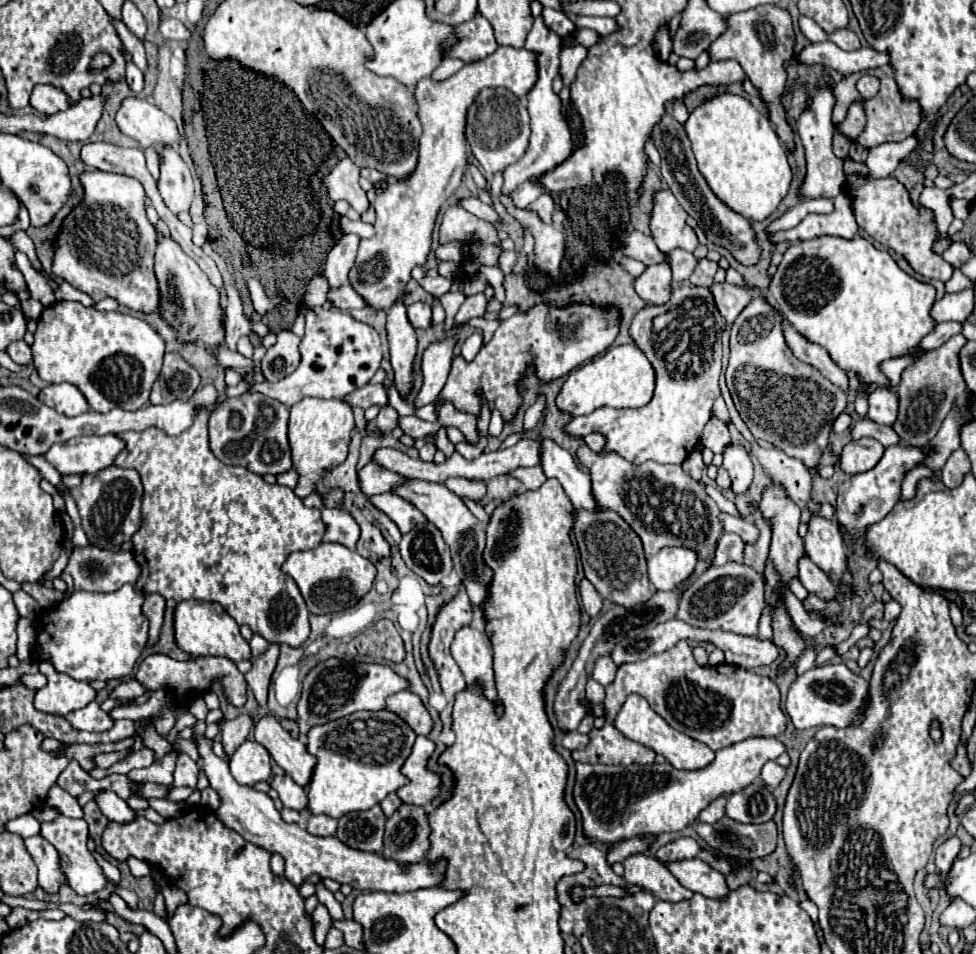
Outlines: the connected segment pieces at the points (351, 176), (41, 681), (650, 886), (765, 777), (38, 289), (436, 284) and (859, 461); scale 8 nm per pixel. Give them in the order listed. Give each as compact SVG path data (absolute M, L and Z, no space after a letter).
M346 157L328 173L326 187L328 187L328 195L334 201L346 199L358 213L364 213L368 211L370 203L366 193L358 185L358 177L360 177L360 169L352 163L352 159Z
M34 673L34 675L22 675L20 677L20 681L28 687L28 689L34 689L34 691L38 691L38 689L42 689L44 685L46 685L46 675L42 675L42 673Z
M644 853L630 855L624 859L624 881L650 891L660 901L682 901L694 893L680 885L680 881L656 859Z
M768 761L764 767L762 767L762 781L768 785L768 787L778 787L780 781L784 779L786 775L786 769L780 767L776 761Z
M16 253L16 265L18 265L18 269L24 273L24 277L26 277L28 291L30 291L32 299L40 301L44 307L52 305L52 303L56 301L52 287L50 287L50 285L46 283L46 279L30 265L30 261L28 261L28 257L26 257L24 253Z
M416 267L412 271L412 277L422 285L422 289L438 298L449 292L452 284L451 280L444 279L444 277L428 277L422 267Z
M862 437L858 441L852 441L842 449L840 467L848 475L870 471L882 459L884 449L886 447L872 437Z

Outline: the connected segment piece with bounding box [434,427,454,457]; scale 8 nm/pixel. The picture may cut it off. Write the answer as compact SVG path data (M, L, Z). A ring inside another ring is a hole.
M440 427L440 429L438 429L438 433L436 433L436 437L434 437L434 443L436 443L438 449L442 449L442 451L446 453L446 457L450 457L450 455L454 453L454 443L450 443L450 439L448 439L448 435L446 435L446 427Z

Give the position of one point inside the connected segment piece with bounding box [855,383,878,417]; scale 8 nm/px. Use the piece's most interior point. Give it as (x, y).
(861, 404)

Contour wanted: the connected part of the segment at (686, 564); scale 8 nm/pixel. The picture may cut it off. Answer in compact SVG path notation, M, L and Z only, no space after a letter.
M664 547L654 557L648 559L648 577L650 577L652 585L654 585L654 589L658 589L658 591L670 591L680 581L686 581L694 573L696 561L698 561L698 555L694 555L694 551L690 551L686 547Z

